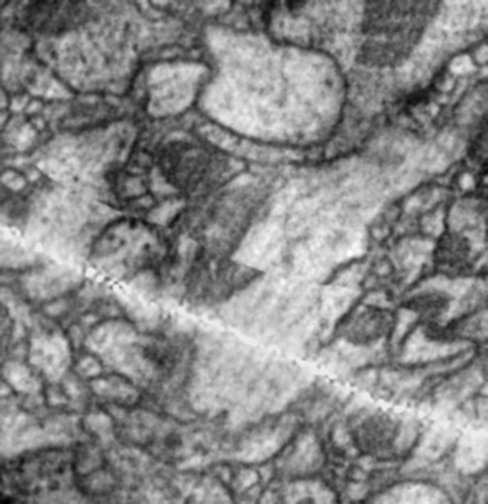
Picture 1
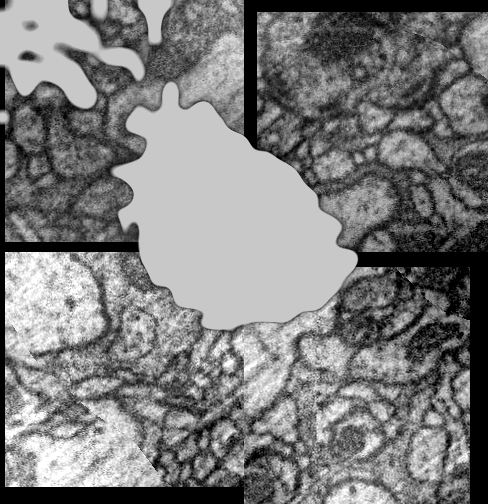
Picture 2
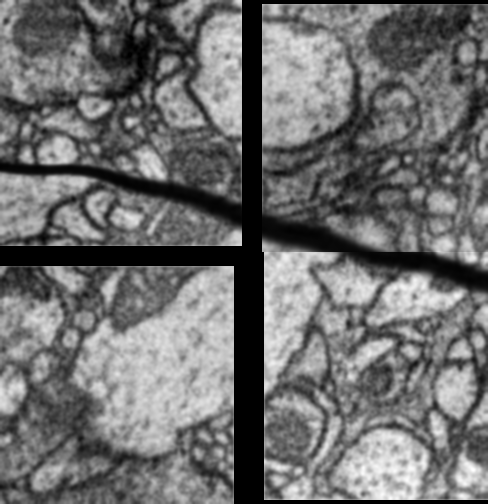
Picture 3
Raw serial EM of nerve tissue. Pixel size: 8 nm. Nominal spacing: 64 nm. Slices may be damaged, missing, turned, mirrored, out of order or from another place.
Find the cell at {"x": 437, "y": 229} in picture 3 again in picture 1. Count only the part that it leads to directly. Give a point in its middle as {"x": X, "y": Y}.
{"x": 379, "y": 233}

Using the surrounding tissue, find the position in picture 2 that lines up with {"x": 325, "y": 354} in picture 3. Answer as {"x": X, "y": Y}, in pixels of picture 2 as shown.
{"x": 296, "y": 408}

